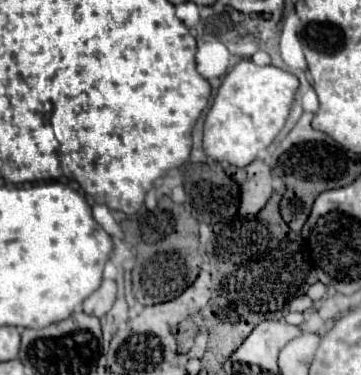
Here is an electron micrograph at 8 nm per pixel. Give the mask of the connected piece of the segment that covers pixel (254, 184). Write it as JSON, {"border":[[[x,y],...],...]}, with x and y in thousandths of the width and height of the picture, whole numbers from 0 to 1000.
{"border":[[[704,427],[676,448],[626,443],[626,464],[665,496],[665,571],[715,571],[753,523],[753,459],[731,427]]]}

